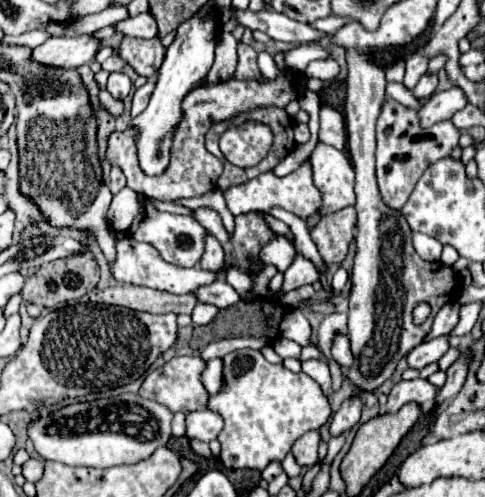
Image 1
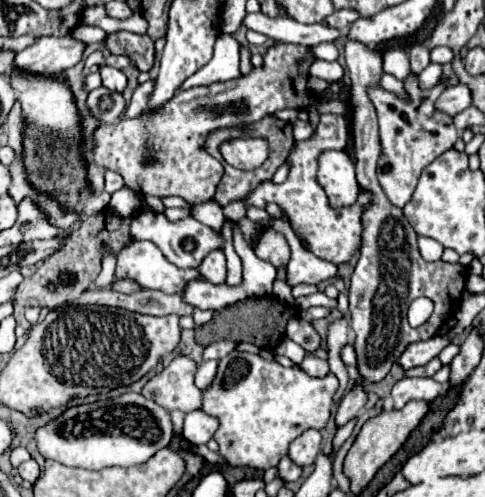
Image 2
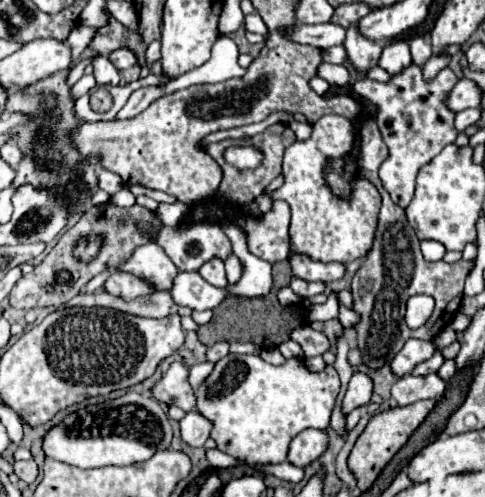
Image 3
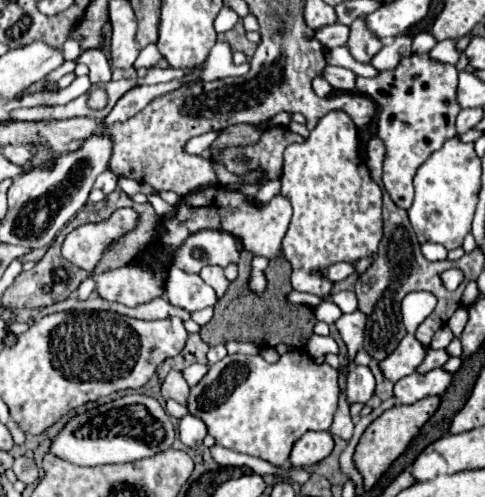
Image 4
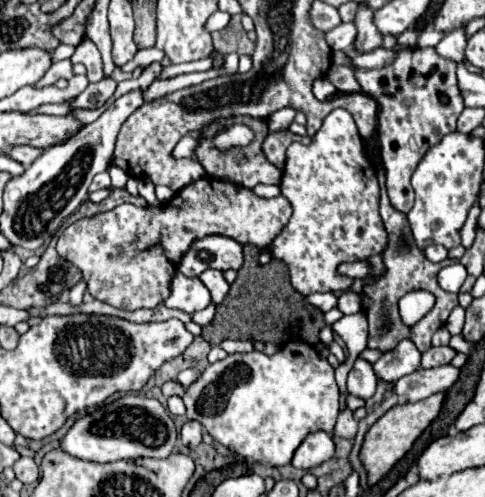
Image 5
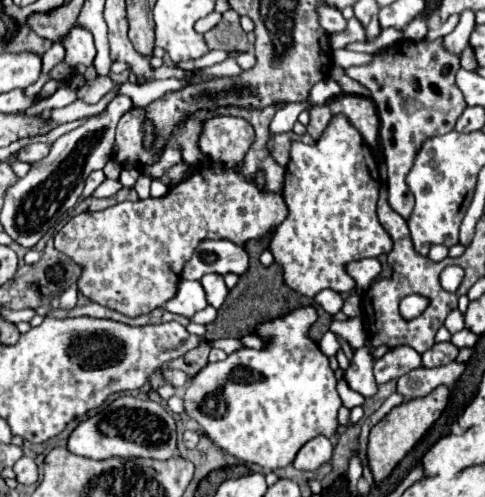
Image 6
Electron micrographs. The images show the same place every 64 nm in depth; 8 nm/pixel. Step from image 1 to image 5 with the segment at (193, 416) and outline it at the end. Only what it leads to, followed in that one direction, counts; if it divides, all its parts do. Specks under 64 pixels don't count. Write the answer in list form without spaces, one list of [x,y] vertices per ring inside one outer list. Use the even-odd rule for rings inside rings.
[[[194,420],[186,422],[186,426],[182,428],[182,442],[186,446],[190,446],[190,448],[200,444],[202,442],[202,426],[198,422],[194,422]]]

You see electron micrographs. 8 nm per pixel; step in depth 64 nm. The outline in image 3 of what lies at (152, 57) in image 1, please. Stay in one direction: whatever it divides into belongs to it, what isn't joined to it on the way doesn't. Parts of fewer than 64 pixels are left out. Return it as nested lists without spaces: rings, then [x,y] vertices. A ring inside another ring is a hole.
[[[110,18],[110,24],[104,28],[98,28],[96,38],[90,44],[92,50],[96,50],[98,54],[108,56],[110,52],[118,50],[118,48],[130,48],[140,66],[146,66],[146,44],[142,40],[142,36],[138,32],[130,32],[126,30],[118,20]]]

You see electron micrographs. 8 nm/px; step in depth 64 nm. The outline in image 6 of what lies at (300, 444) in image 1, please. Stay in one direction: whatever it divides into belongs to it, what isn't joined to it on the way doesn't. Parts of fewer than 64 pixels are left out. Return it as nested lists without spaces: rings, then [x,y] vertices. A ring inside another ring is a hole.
[[[316,436],[300,448],[292,464],[298,470],[318,470],[322,464],[326,464],[332,458],[332,452],[334,452],[332,442],[326,436]]]

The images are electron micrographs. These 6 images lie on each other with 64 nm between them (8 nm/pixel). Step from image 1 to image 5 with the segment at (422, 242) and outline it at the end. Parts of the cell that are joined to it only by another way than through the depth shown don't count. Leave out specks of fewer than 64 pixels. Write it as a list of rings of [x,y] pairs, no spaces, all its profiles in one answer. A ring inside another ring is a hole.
[[[432,244],[432,246],[426,246],[426,248],[424,248],[424,254],[426,254],[426,258],[432,260],[432,262],[442,262],[442,260],[448,256],[448,250],[446,250],[444,246]]]

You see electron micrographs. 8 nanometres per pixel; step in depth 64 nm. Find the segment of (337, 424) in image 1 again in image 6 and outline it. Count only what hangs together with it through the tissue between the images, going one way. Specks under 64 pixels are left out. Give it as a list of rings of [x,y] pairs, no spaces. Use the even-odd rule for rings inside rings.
[[[364,346],[354,352],[354,358],[350,360],[350,366],[346,370],[346,382],[348,386],[362,394],[364,398],[376,394],[376,380],[372,374],[372,356],[370,356],[370,346]]]

